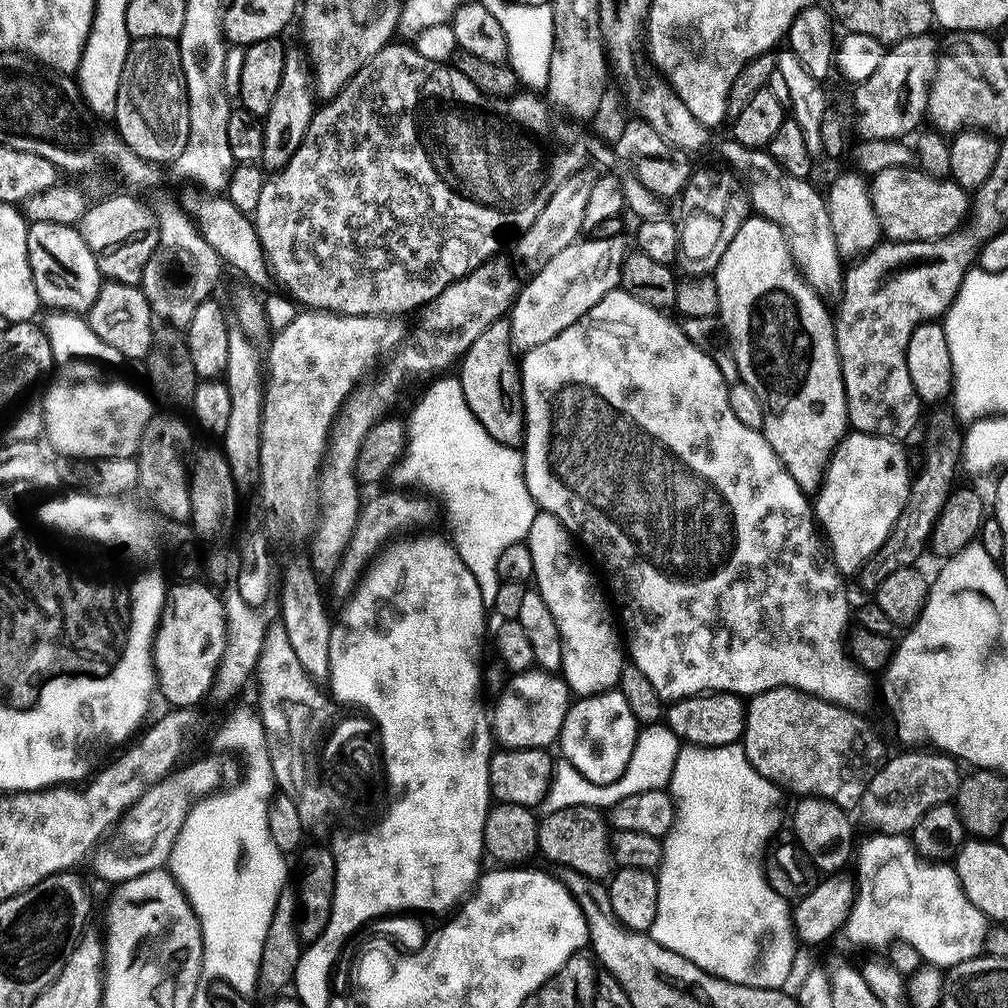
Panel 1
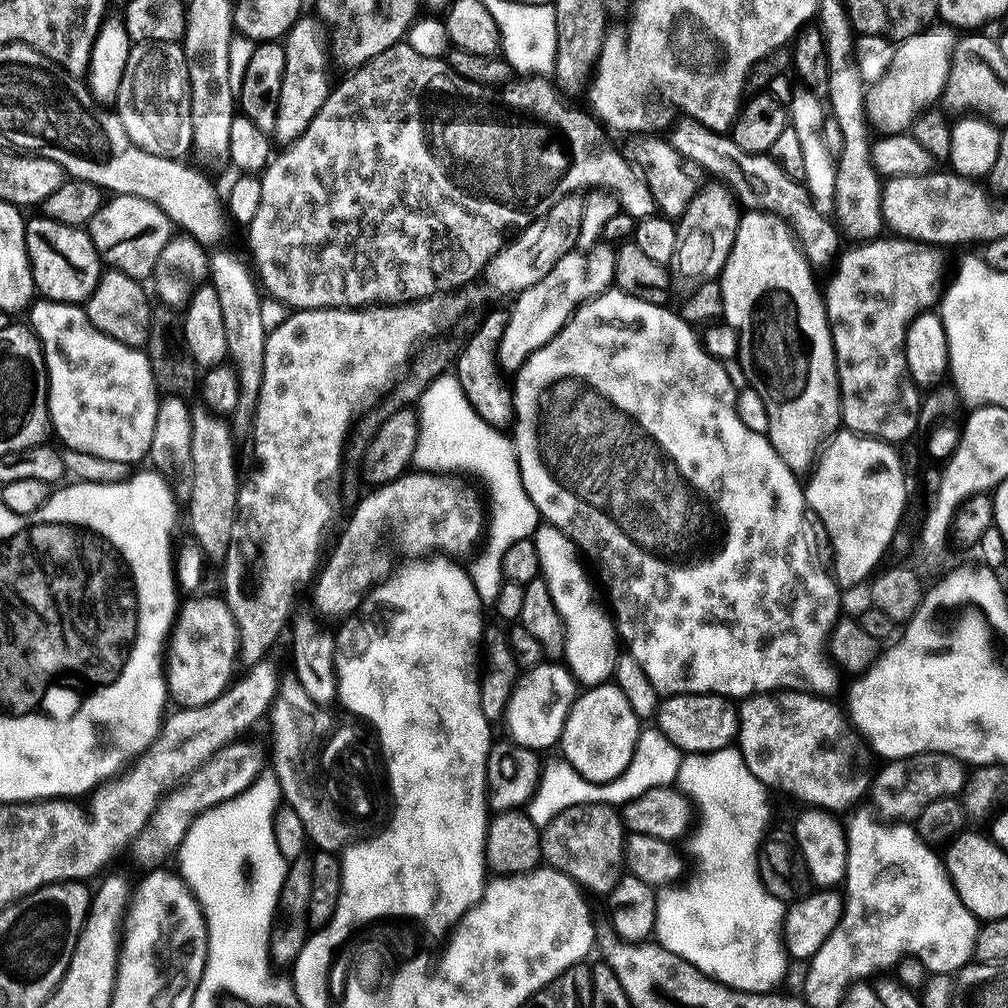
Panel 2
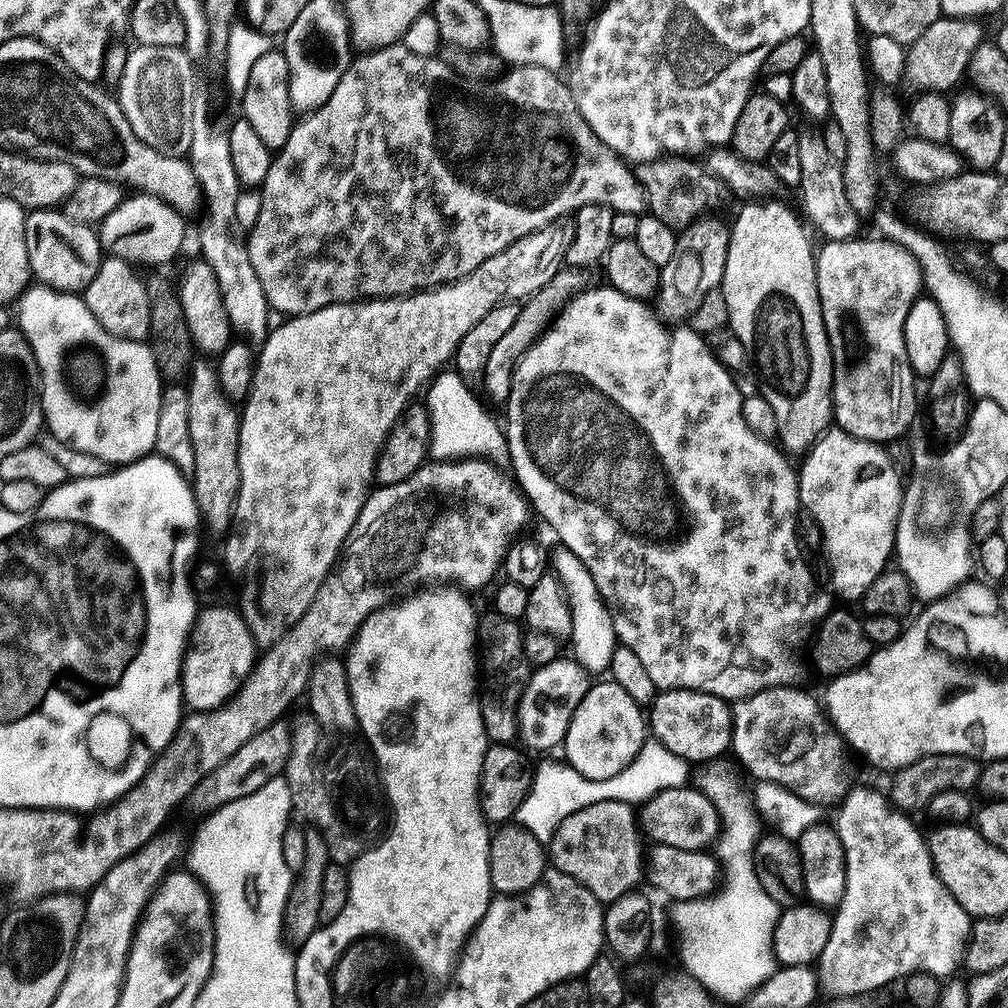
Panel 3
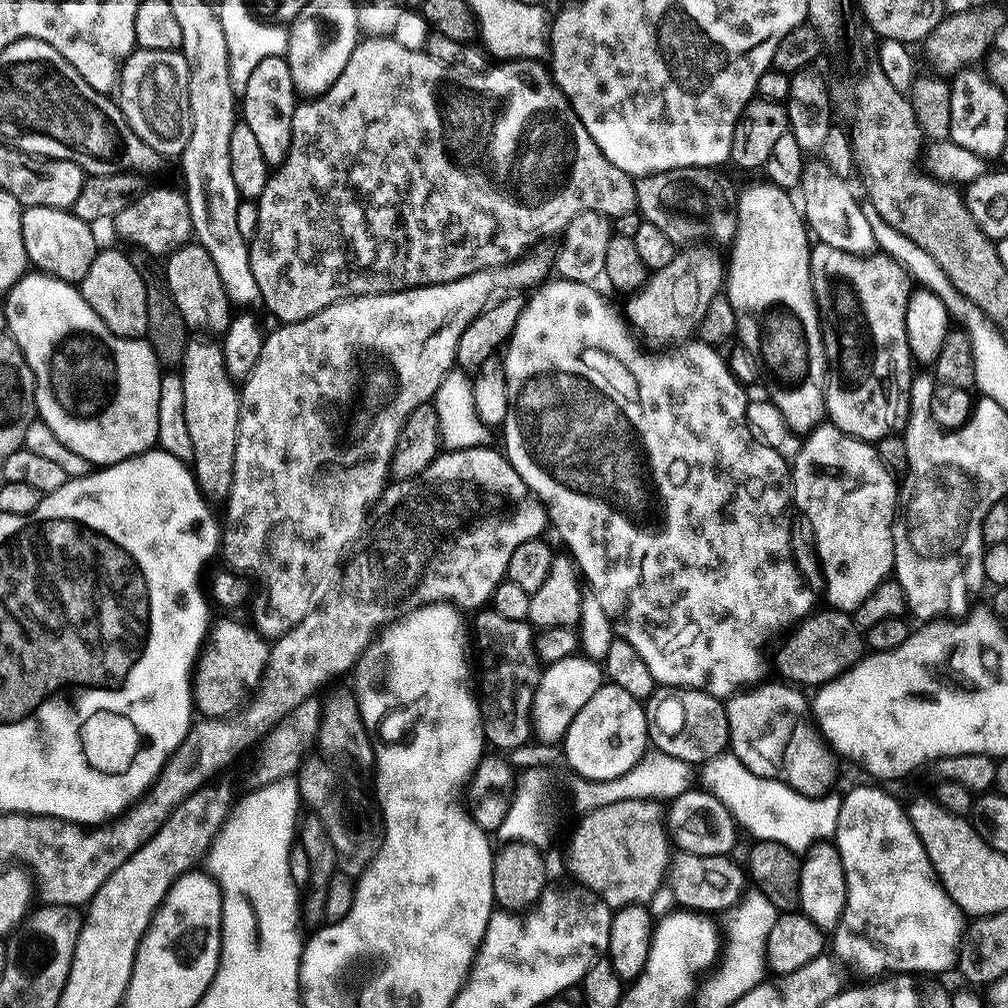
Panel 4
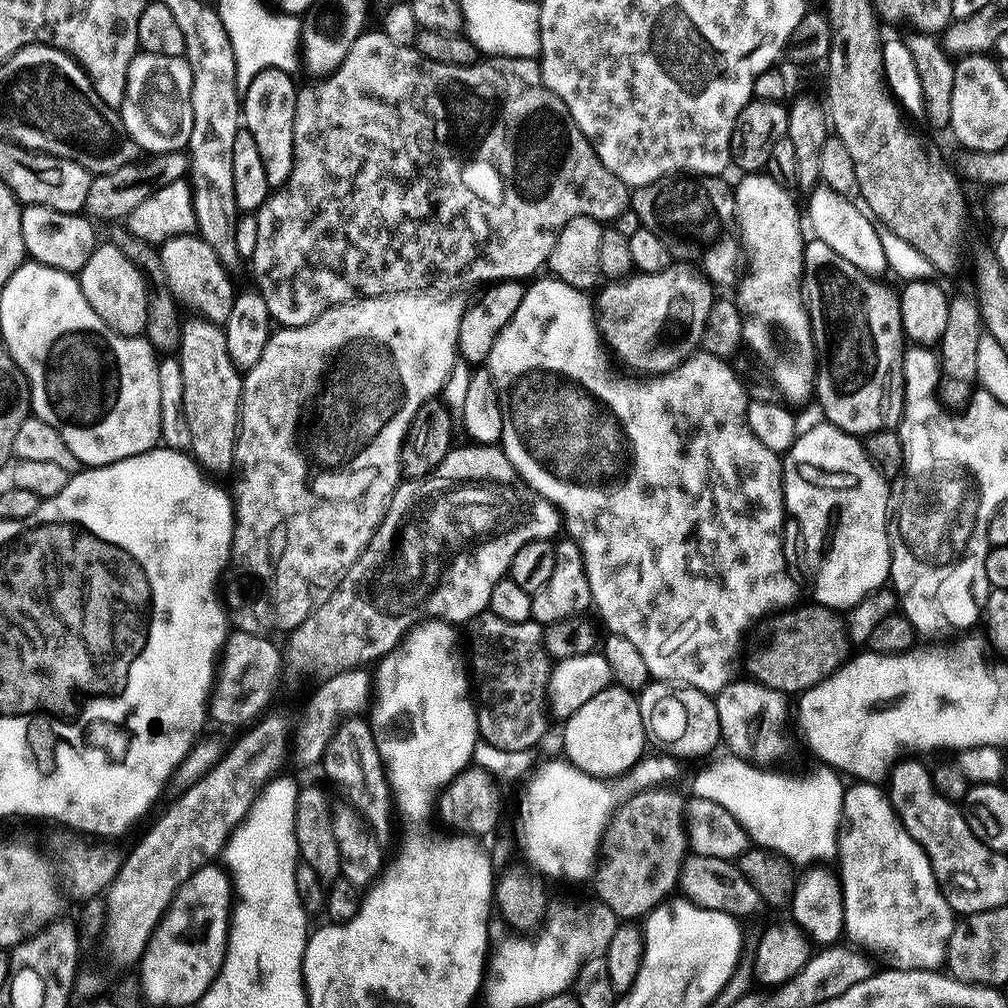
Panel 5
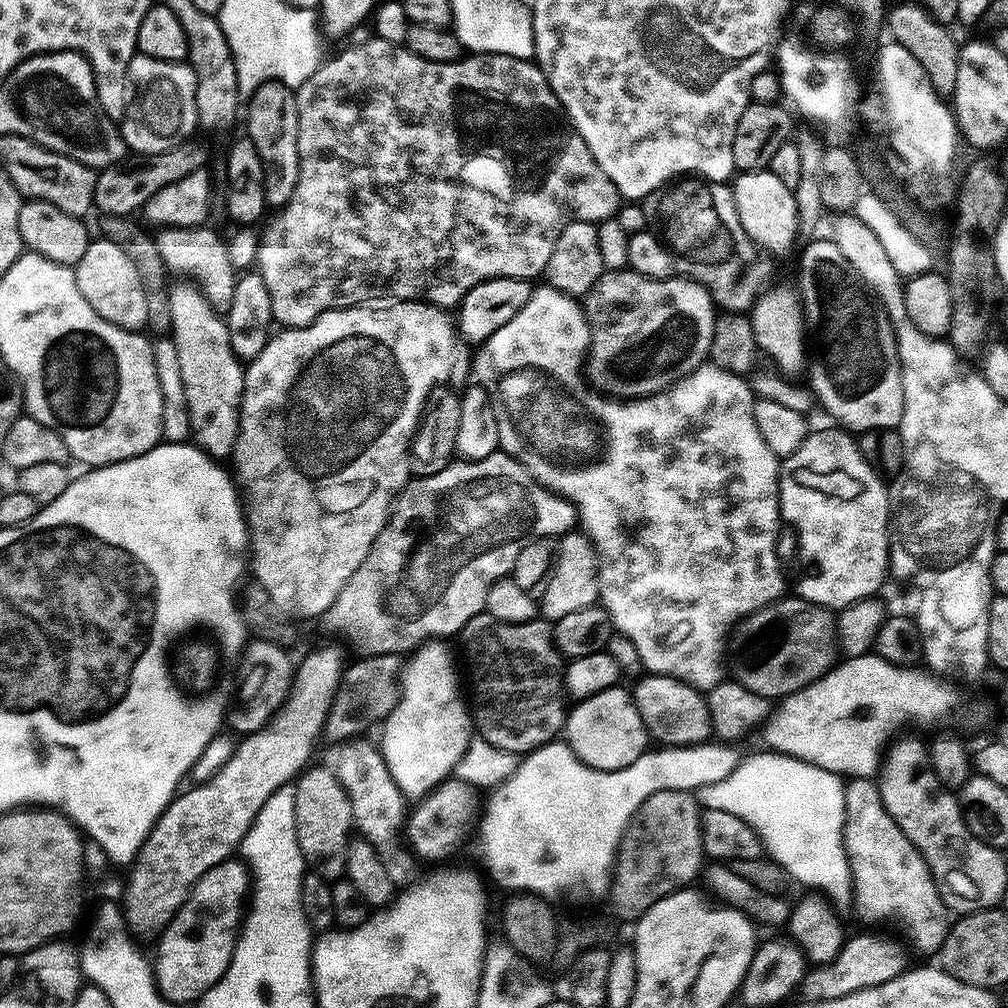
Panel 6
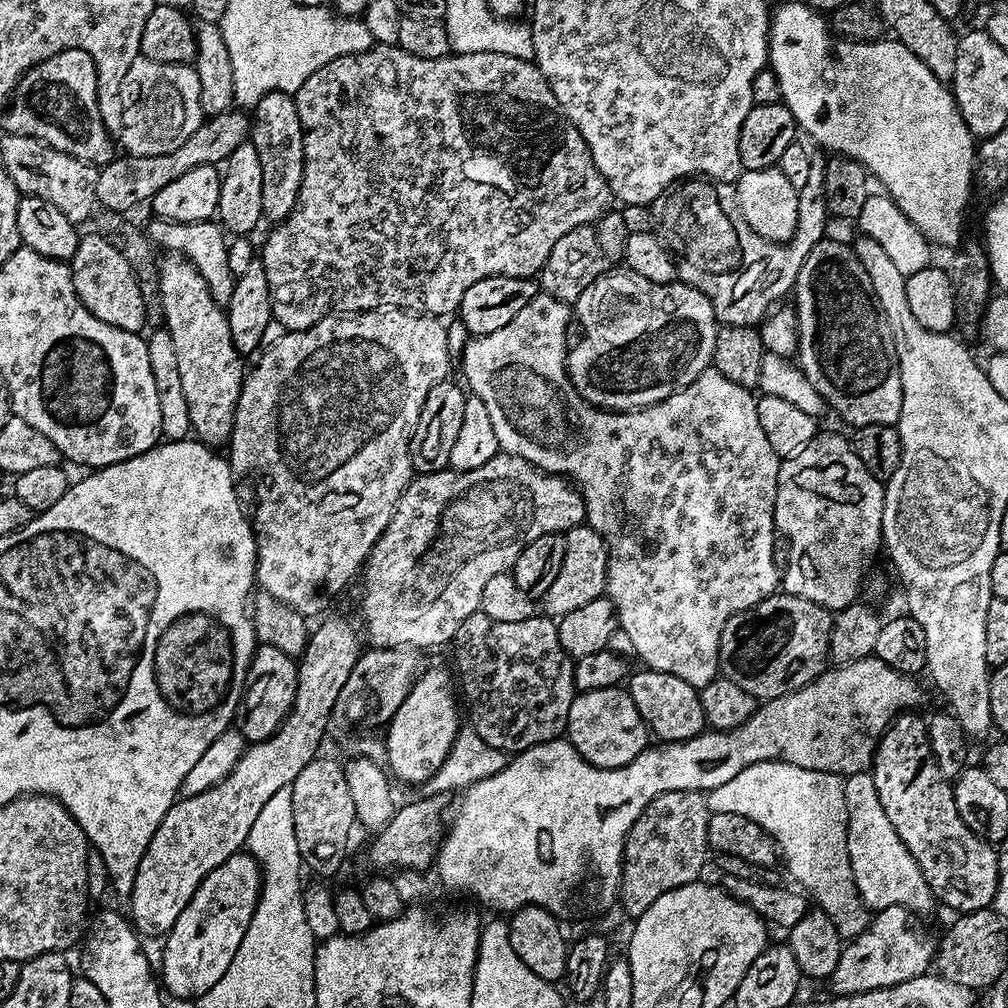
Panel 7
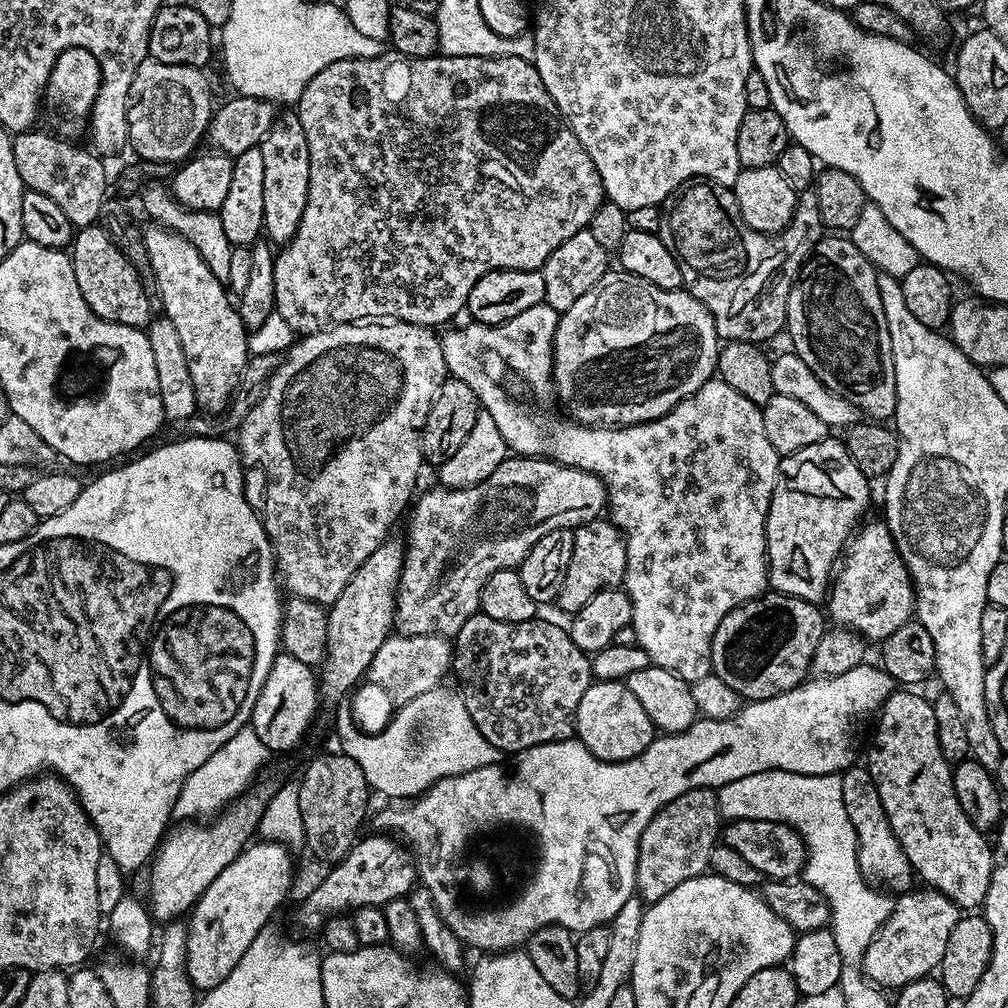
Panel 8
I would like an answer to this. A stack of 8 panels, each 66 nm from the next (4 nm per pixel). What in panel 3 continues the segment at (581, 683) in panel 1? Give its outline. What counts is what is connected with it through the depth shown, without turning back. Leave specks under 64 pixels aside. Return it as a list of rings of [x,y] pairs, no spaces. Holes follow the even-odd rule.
[[[560,546],[557,549],[556,553],[551,553],[550,568],[563,589],[564,599],[572,615],[571,655],[585,672],[607,673],[614,650],[618,647],[616,631],[612,625],[612,613],[600,596],[600,590],[596,587],[590,570],[586,570],[583,562],[569,548]]]

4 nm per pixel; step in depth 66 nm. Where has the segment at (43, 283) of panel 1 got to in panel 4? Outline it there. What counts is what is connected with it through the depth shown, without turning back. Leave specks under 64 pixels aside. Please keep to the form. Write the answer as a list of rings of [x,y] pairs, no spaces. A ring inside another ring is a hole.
[[[46,206],[24,208],[20,213],[20,221],[24,249],[33,269],[69,282],[86,278],[98,251],[96,236],[92,233],[93,225],[78,219],[71,210]]]

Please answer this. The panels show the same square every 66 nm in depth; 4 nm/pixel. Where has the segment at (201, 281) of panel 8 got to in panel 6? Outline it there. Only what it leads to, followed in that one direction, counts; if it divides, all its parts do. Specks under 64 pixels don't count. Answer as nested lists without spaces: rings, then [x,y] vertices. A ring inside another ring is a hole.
[[[194,286],[173,287],[169,291],[172,315],[171,339],[176,341],[178,366],[182,366],[182,386],[186,386],[186,402],[194,443],[201,452],[216,462],[231,457],[240,433],[240,400],[244,396],[242,361],[230,346],[228,325],[209,307]]]

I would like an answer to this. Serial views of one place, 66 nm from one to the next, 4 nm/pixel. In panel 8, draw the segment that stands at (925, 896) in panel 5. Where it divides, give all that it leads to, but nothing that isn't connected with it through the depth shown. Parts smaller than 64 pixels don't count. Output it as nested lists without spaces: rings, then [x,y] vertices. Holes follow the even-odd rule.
[[[853,766],[840,776],[842,782],[842,802],[846,806],[846,814],[850,818],[850,826],[854,826],[856,835],[856,857],[860,873],[869,884],[885,884],[885,889],[896,894],[903,894],[913,887],[914,873],[898,838],[893,834],[890,822],[886,818],[886,810],[878,798],[878,790],[871,772],[864,766]]]

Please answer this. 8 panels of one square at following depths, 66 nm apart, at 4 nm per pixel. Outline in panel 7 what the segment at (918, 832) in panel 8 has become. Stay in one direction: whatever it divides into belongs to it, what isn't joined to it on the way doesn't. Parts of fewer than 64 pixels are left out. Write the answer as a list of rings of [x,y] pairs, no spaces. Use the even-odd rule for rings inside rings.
[[[912,710],[905,711],[879,737],[876,755],[872,757],[870,775],[878,790],[882,810],[886,810],[886,818],[890,818],[894,830],[898,830],[898,838],[902,838],[906,850],[914,854],[914,862],[918,862],[926,882],[932,888],[933,897],[939,903],[941,900],[946,907],[953,908],[953,913],[977,912],[995,901],[1000,881],[1000,857],[993,845],[979,840],[968,829],[966,822],[962,822],[954,802],[953,785],[942,774],[942,770],[938,770],[932,747],[928,745],[928,725],[925,717],[915,716],[916,714]]]

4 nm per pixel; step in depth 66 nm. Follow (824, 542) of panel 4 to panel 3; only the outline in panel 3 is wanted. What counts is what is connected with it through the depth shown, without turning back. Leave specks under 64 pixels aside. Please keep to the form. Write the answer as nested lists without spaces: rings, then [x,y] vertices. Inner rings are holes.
[[[838,426],[828,431],[808,449],[803,457],[804,465],[798,468],[800,503],[812,511],[820,532],[824,535],[824,548],[828,551],[828,568],[832,571],[832,584],[840,592],[863,593],[864,589],[885,571],[884,564],[894,552],[896,543],[896,519],[902,499],[902,476],[896,471],[892,459],[879,443],[860,440],[843,432]]]

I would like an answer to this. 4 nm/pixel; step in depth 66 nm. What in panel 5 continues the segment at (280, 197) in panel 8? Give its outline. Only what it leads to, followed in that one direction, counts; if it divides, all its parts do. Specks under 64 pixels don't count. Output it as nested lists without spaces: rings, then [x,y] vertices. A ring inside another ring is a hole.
[[[261,67],[260,73],[253,78],[242,92],[242,124],[248,133],[254,137],[258,145],[258,154],[262,154],[262,166],[266,166],[266,182],[269,189],[278,190],[283,187],[292,169],[294,158],[294,110],[296,109],[296,94],[298,84],[295,84],[293,73],[284,72],[280,68]]]

